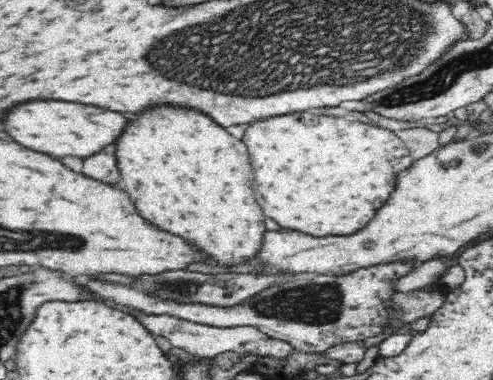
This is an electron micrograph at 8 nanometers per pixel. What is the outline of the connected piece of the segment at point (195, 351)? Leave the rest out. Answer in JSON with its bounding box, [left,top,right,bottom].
[141,316,294,360]

